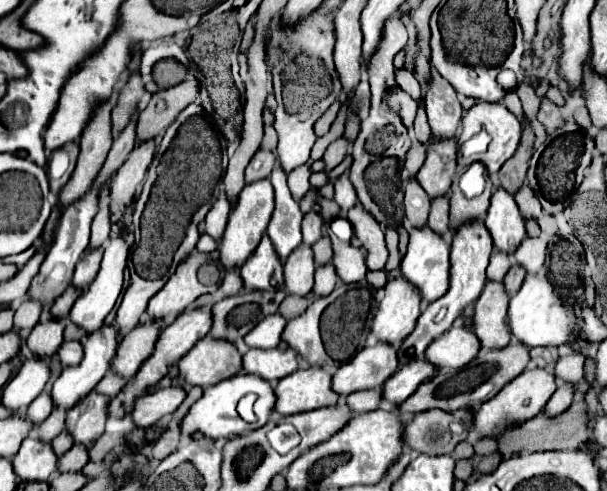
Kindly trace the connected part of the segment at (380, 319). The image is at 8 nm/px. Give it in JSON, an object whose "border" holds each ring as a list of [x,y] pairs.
{"border":[[[402,275],[388,279],[384,285],[384,299],[380,301],[372,321],[376,337],[390,345],[400,345],[416,327],[420,301],[422,297],[418,297],[418,289],[408,285]]]}

